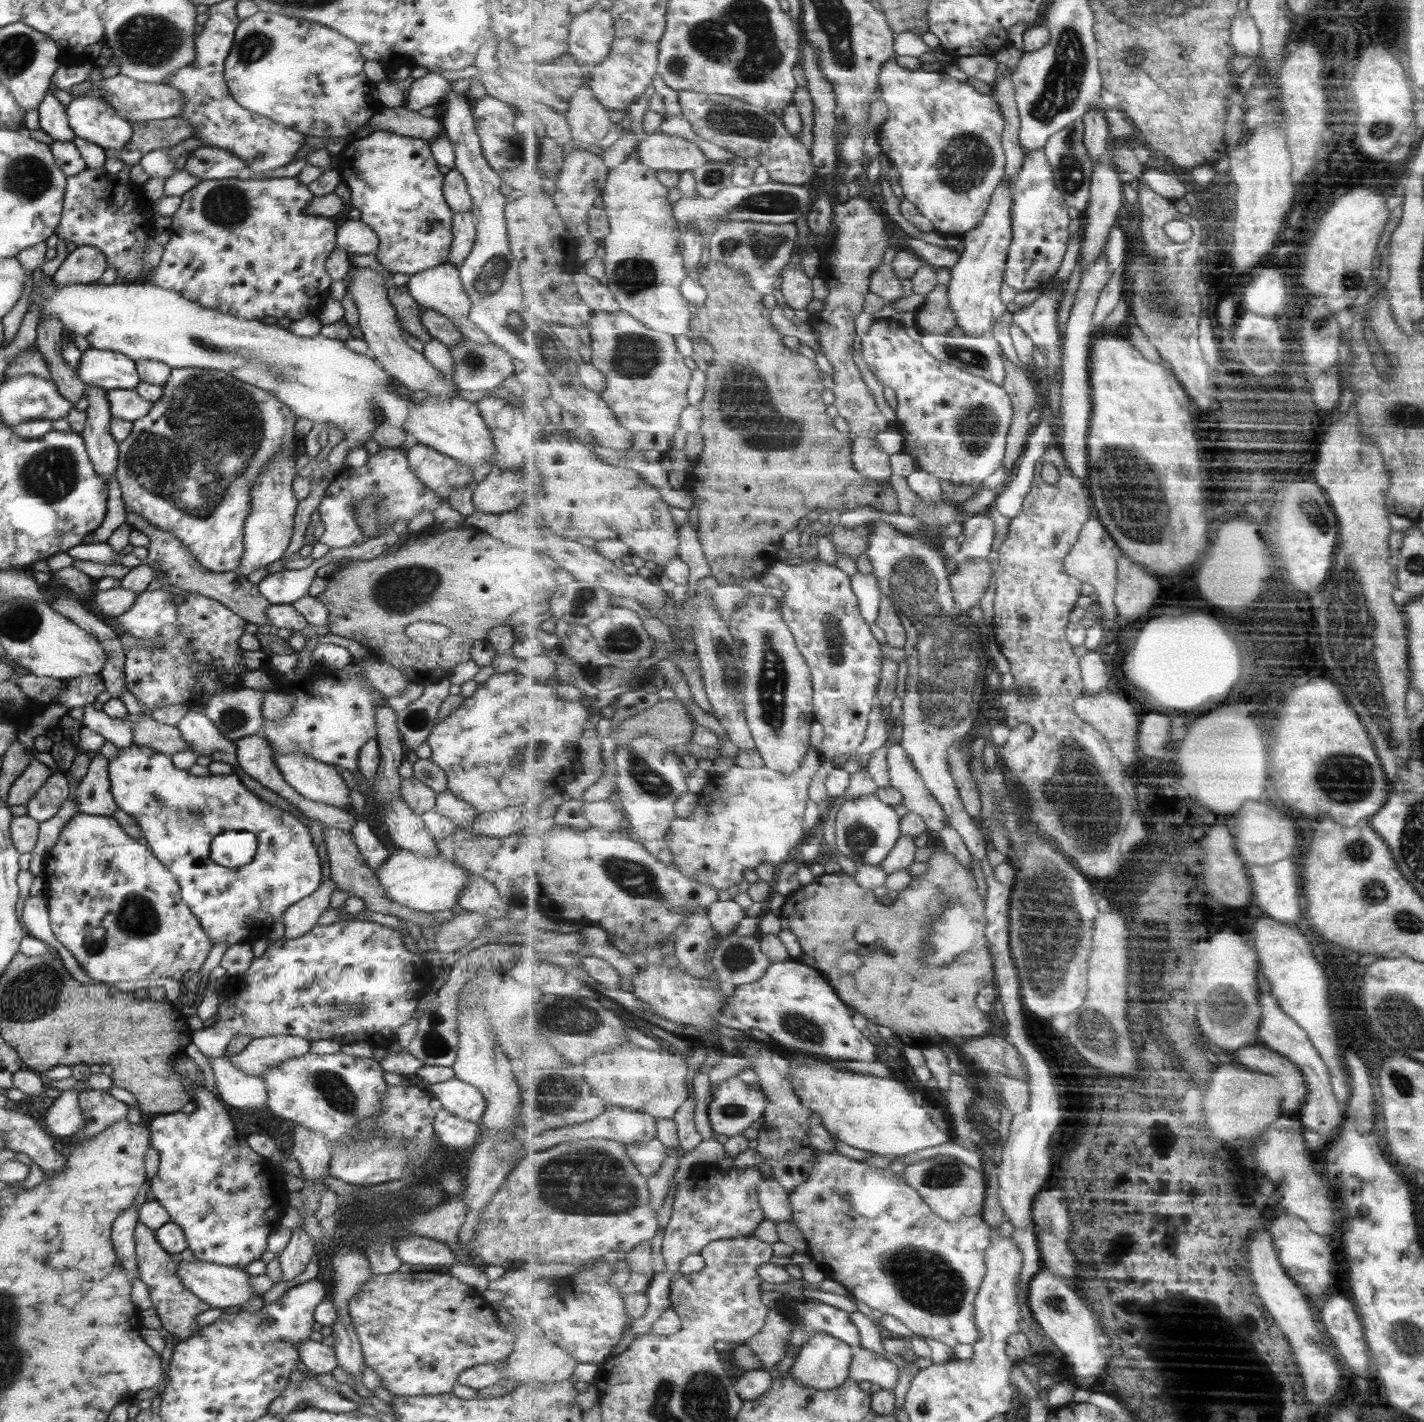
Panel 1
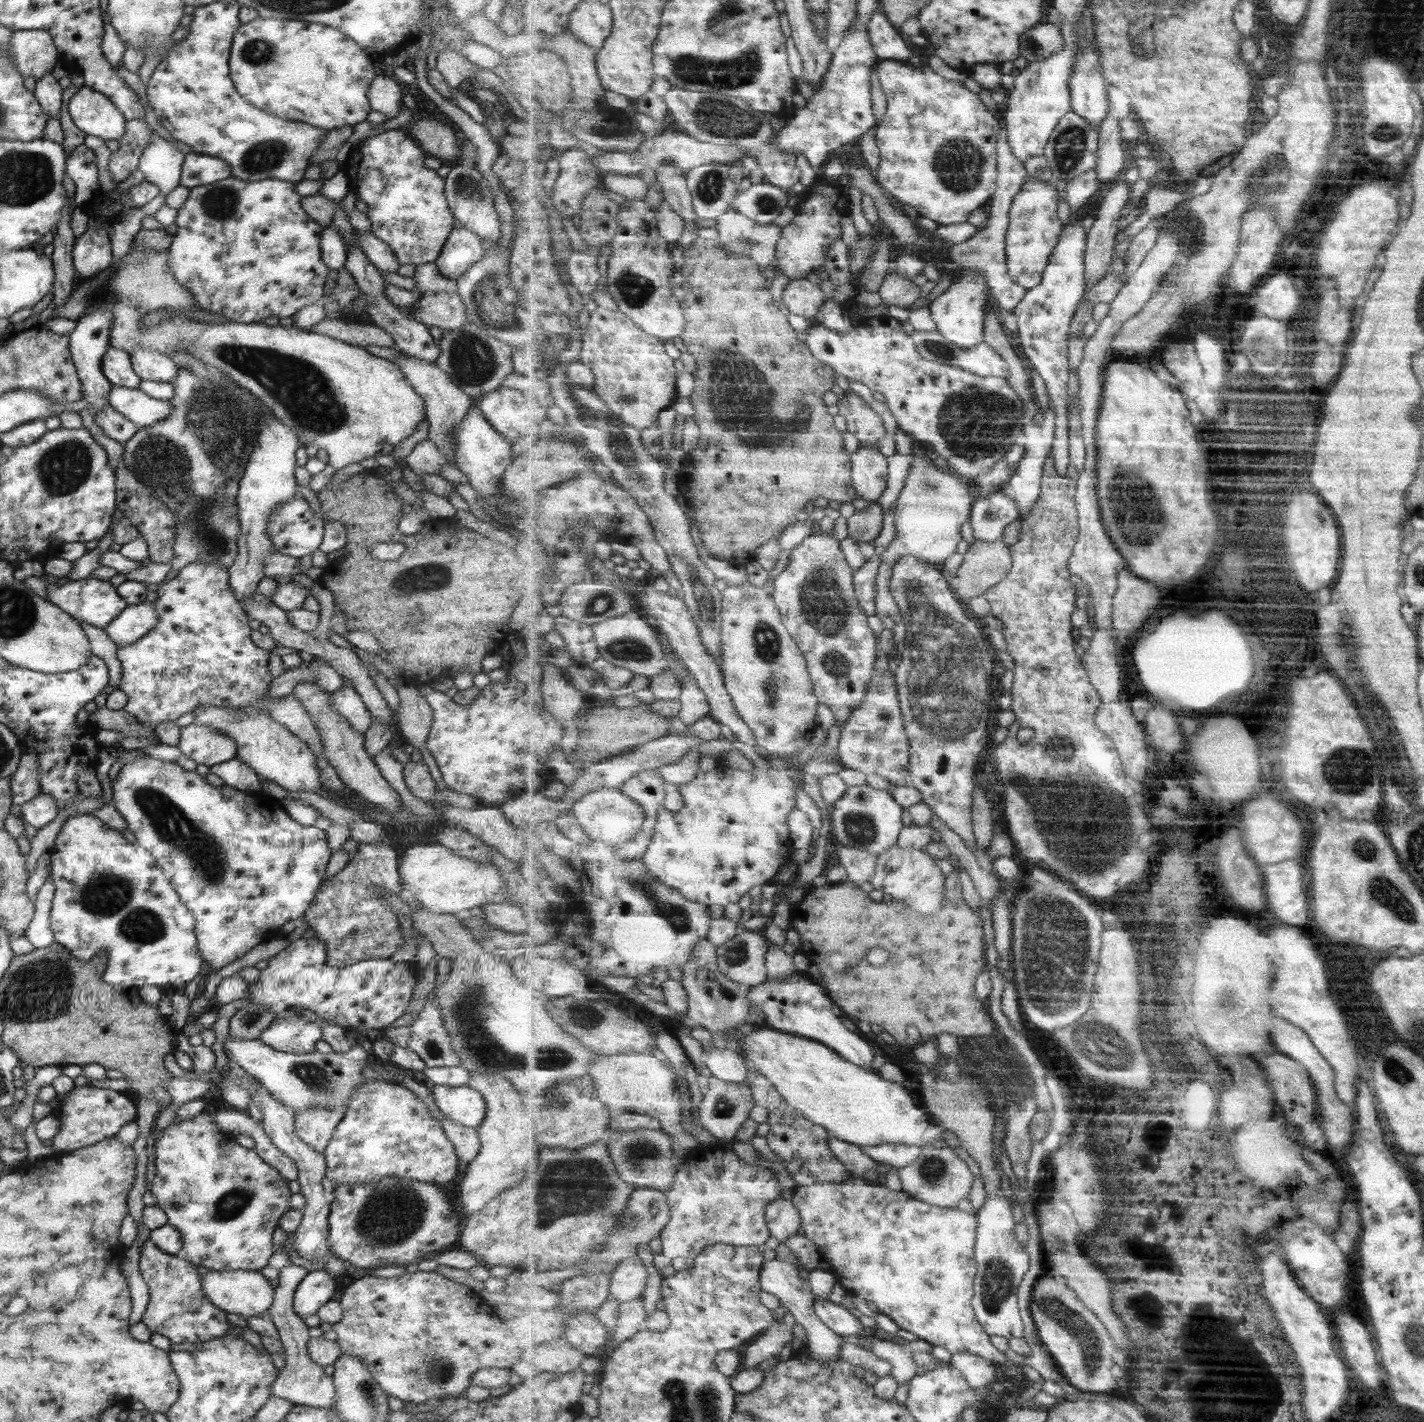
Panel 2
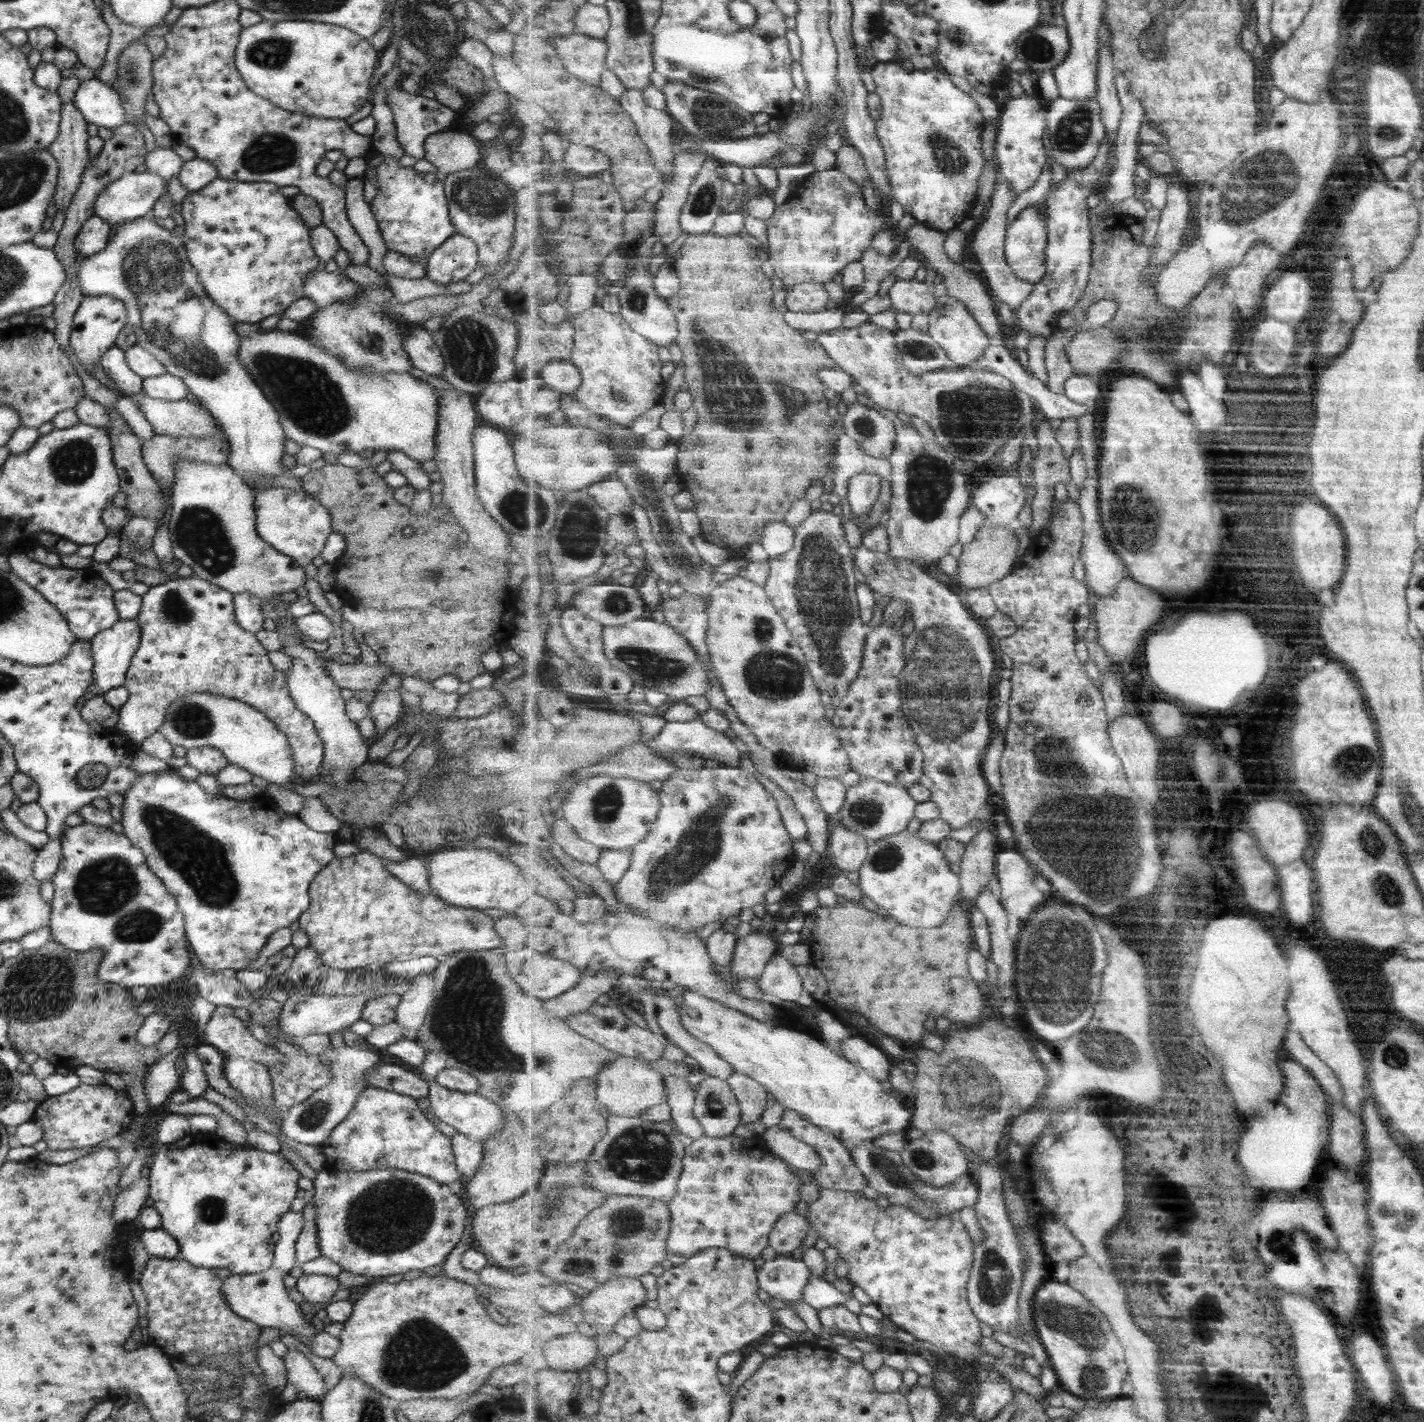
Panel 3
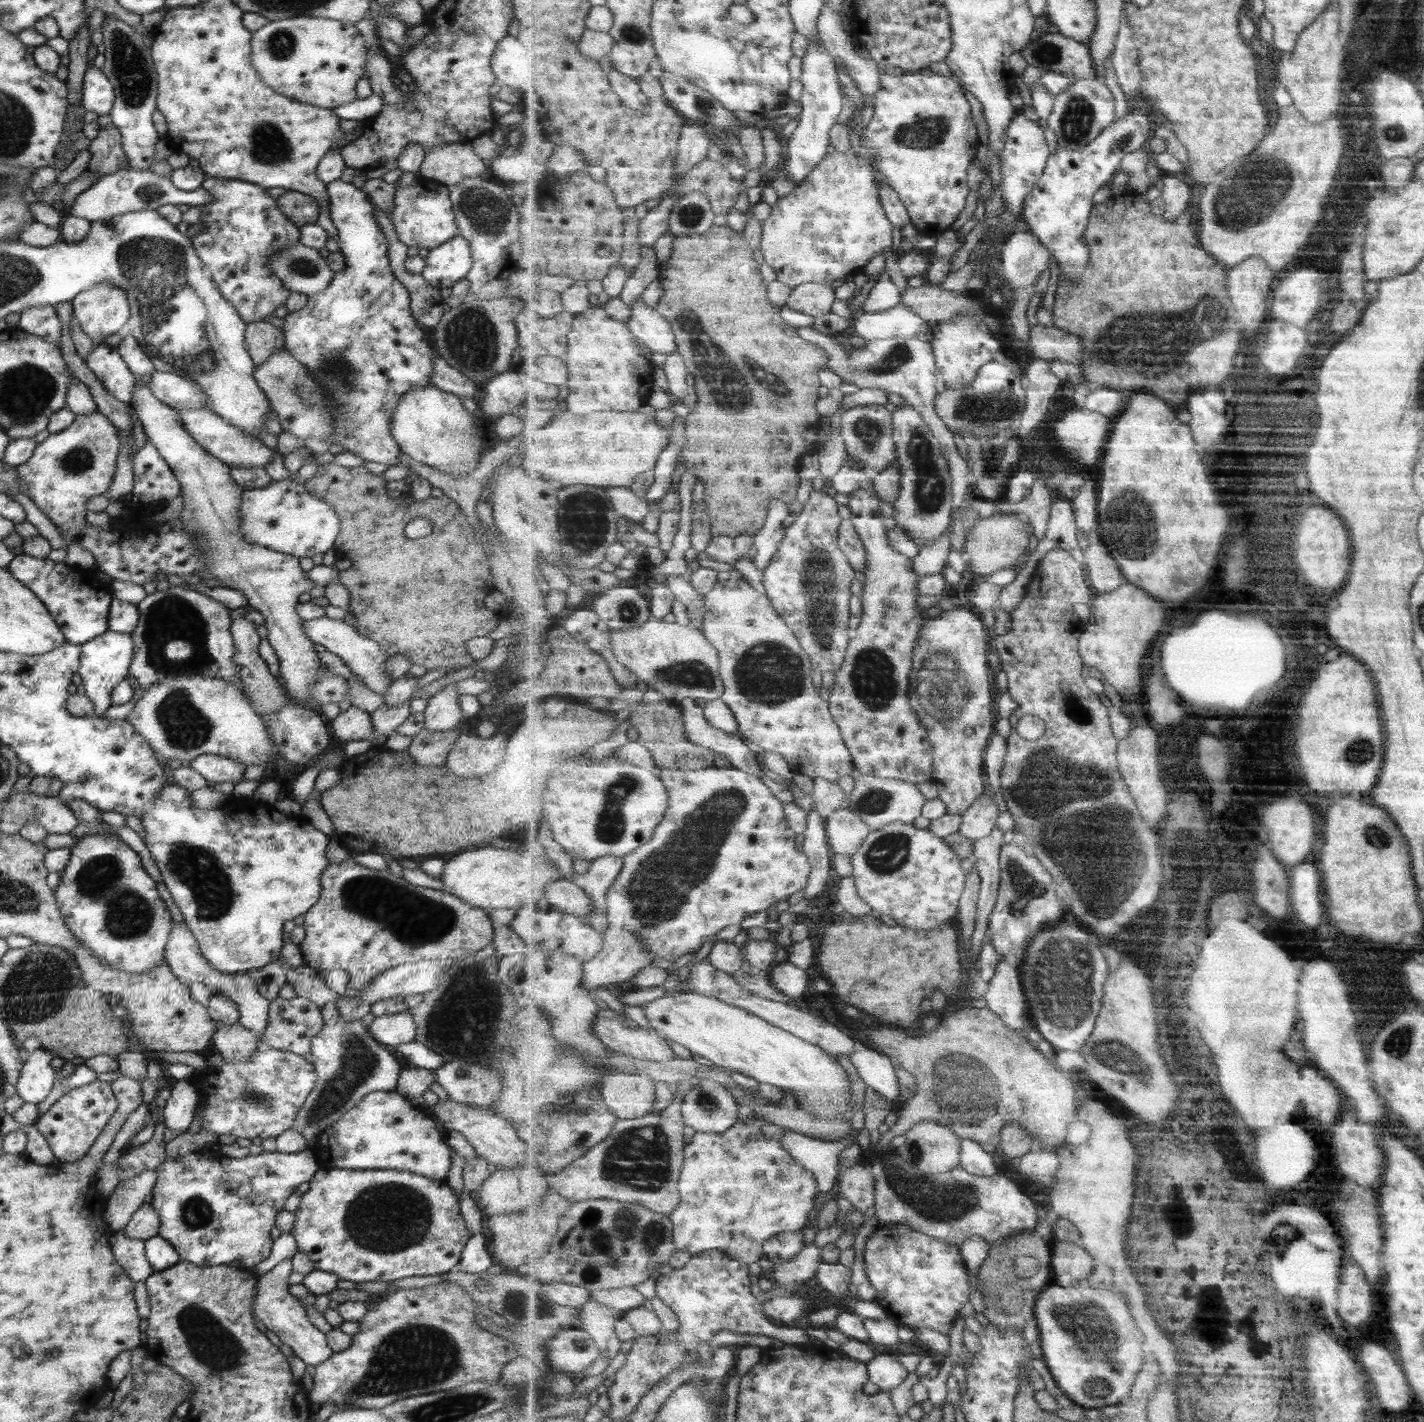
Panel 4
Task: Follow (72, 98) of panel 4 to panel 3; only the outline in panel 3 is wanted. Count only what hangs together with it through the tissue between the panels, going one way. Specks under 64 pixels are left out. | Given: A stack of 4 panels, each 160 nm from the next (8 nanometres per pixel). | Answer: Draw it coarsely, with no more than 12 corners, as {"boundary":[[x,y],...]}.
{"boundary":[[72,100],[46,148],[57,161],[56,210],[64,212],[88,164],[86,122]]}

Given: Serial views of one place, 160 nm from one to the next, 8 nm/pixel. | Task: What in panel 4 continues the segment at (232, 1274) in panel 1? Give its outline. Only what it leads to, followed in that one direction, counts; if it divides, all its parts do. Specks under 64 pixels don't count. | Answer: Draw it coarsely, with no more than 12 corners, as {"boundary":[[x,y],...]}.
{"boundary":[[291,1264],[257,1275],[252,1318],[307,1366],[333,1351],[287,1291]]}

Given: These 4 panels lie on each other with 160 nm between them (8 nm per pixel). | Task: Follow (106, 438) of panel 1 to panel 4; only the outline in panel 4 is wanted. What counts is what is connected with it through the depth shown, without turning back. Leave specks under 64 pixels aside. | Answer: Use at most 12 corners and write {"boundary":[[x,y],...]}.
{"boundary":[[101,282],[70,301],[93,345],[124,332],[123,291]]}

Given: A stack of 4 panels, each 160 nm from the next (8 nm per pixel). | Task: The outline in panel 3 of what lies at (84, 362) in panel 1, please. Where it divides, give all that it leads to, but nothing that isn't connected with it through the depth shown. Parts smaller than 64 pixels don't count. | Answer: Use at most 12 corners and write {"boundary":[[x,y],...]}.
{"boundary":[[115,345],[99,366],[123,396],[142,392],[142,378]]}

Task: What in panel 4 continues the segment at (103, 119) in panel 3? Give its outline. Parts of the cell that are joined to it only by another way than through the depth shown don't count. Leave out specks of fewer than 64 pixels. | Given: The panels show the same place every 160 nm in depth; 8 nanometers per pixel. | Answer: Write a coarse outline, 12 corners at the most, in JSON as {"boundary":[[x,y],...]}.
{"boundary":[[91,65],[83,75],[80,106],[109,114],[111,83]]}

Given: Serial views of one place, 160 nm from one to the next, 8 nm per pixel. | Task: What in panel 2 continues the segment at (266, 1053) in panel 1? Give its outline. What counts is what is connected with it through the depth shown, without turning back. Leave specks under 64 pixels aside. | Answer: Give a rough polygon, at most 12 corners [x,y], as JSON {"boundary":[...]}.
{"boundary":[[301,1015],[274,1018],[259,1041],[273,1050],[310,1053],[321,1038]]}

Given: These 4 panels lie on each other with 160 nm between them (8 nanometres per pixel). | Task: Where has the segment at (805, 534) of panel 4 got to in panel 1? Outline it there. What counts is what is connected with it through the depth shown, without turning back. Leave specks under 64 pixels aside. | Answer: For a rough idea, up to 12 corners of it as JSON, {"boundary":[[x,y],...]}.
{"boundary":[[782,558],[822,757],[863,744],[883,652],[851,578]]}

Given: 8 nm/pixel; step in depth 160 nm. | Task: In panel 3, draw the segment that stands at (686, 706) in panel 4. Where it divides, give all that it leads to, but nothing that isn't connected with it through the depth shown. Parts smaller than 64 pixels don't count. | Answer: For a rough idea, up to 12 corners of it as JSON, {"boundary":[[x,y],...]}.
{"boundary":[[700,717],[668,722],[647,742],[660,757],[678,750],[741,762],[739,748]]}

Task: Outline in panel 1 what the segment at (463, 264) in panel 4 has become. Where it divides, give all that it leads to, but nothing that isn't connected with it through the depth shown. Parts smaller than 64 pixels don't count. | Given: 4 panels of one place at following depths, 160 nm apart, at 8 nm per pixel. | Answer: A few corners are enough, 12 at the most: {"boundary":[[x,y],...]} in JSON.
{"boundary":[[470,212],[452,214],[447,262],[455,267],[476,237]]}

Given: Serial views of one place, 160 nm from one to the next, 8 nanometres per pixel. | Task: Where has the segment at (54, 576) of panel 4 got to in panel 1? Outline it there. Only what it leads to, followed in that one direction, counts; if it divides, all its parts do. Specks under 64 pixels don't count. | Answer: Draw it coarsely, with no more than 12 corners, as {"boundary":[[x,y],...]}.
{"boundary":[[119,586],[85,600],[89,611],[116,617],[133,606],[137,593]]}

